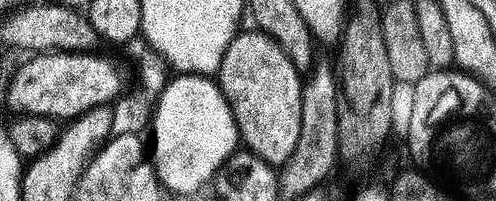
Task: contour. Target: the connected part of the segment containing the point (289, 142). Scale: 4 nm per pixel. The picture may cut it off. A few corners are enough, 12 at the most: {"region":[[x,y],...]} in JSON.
{"region":[[239,33],[216,82],[245,150],[275,169],[300,141],[304,79]]}

